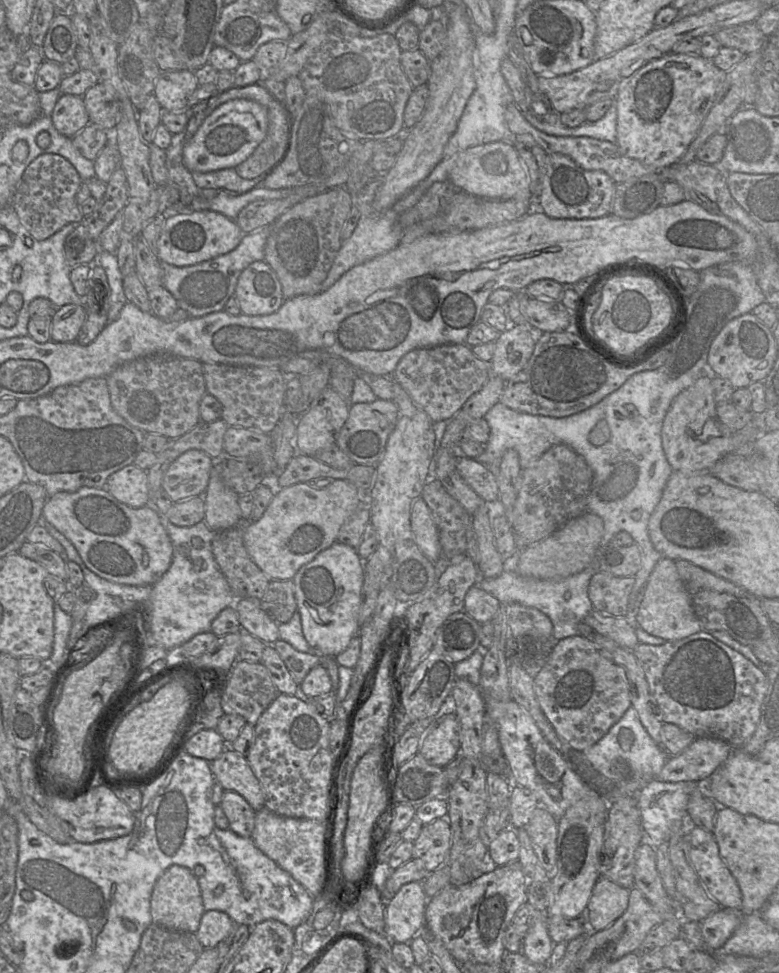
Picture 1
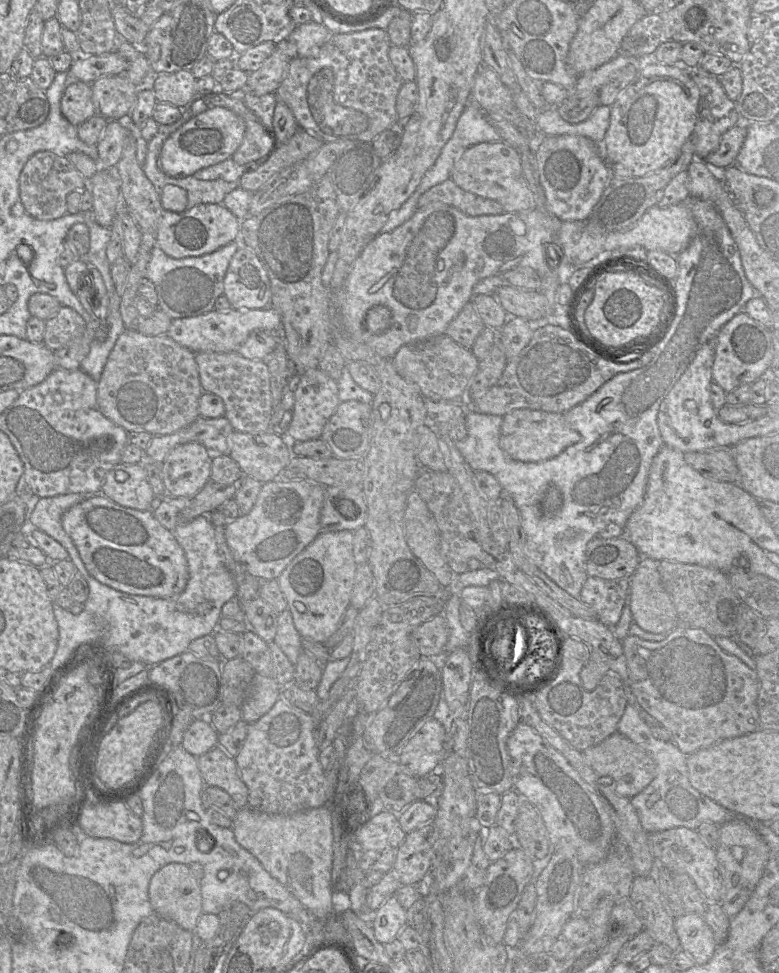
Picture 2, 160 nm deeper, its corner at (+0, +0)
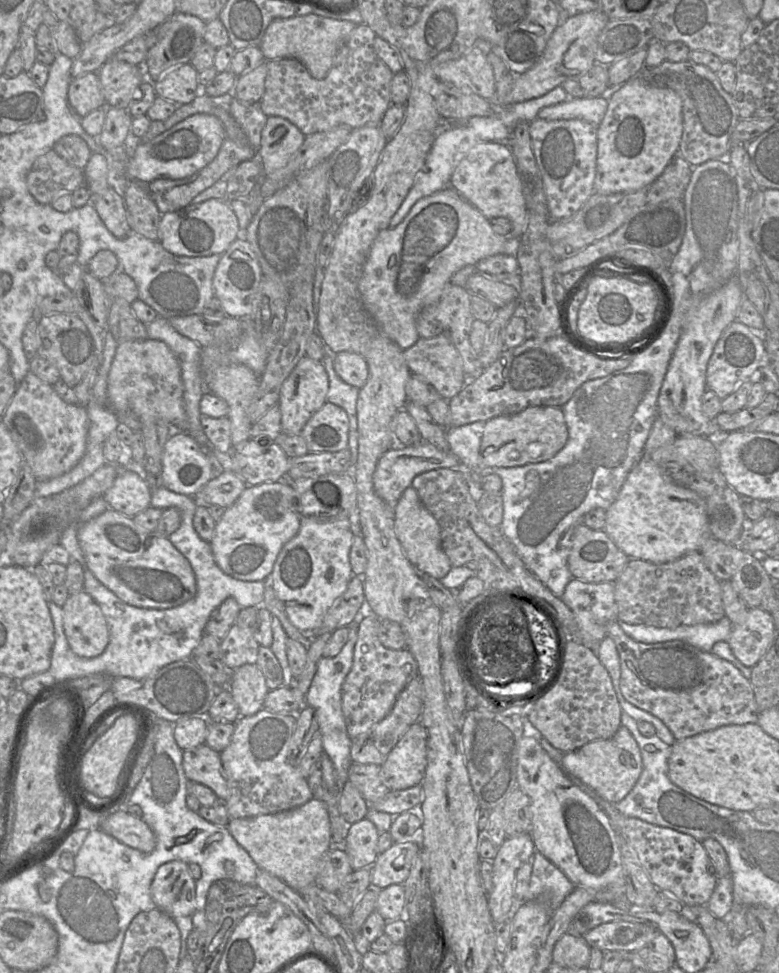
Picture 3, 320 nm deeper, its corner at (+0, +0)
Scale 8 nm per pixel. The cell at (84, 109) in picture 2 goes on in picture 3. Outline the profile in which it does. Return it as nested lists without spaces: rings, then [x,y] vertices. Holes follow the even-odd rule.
[[[97,72],[85,73],[71,79],[68,87],[68,104],[79,118],[93,110],[106,107]]]

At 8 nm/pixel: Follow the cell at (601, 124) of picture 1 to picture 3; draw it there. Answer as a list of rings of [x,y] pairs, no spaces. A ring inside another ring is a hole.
[[[603,97],[568,98],[562,103],[541,109],[538,117],[545,120],[581,119],[599,126],[609,106]]]

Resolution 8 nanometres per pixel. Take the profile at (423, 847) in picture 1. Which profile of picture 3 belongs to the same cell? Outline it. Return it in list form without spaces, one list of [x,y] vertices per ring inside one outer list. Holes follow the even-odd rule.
[[[419,841],[393,843],[378,854],[371,868],[371,886],[383,889],[392,884],[403,884],[421,845]]]

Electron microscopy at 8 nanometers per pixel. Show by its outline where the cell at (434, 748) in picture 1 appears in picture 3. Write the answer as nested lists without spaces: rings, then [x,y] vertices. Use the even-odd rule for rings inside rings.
[[[420,722],[412,724],[381,765],[381,780],[389,791],[420,785],[427,765],[428,733]]]

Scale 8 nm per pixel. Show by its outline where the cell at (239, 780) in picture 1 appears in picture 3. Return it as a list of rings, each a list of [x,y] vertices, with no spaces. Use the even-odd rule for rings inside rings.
[[[207,744],[183,751],[183,769],[188,781],[210,788],[220,801],[228,798],[220,753]]]

